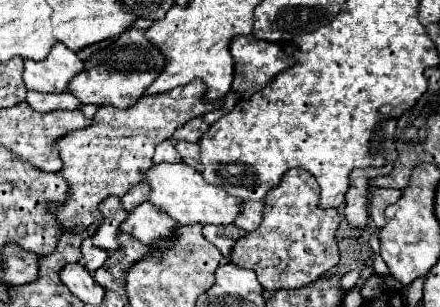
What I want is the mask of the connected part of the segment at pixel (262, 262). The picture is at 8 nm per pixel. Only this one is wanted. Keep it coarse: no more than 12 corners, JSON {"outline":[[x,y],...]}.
{"outline":[[293,168],[231,262],[265,290],[301,288],[339,264],[339,212]]}

